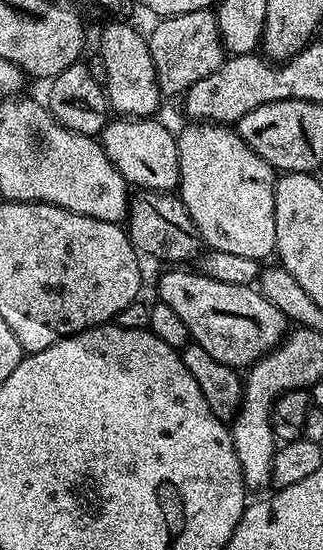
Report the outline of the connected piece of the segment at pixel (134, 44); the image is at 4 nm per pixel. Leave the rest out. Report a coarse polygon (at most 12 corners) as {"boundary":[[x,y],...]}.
{"boundary":[[100,31],[109,108],[155,116],[162,96],[147,38]]}

